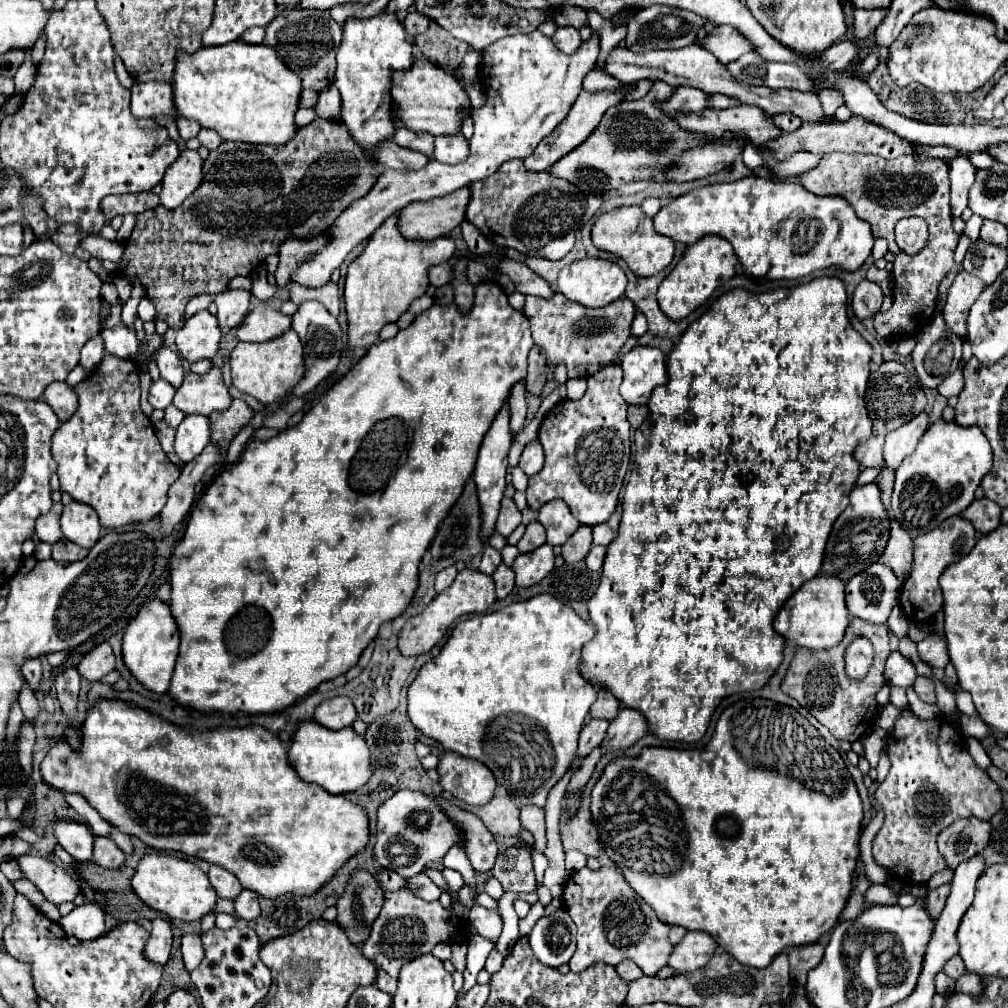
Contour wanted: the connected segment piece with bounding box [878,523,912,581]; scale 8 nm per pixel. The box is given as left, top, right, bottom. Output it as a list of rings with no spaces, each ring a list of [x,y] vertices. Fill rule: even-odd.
[[[892,523],[892,535],[884,549],[884,555],[878,559],[882,565],[890,567],[898,581],[904,581],[910,573],[912,565],[912,539],[906,531],[900,529],[900,525]]]

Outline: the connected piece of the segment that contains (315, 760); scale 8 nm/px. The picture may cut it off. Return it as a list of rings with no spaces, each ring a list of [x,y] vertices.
[[[314,721],[298,725],[290,745],[290,761],[296,767],[300,779],[316,783],[332,795],[346,795],[362,789],[370,781],[374,771],[370,749],[362,735],[358,735],[352,727],[328,731]]]

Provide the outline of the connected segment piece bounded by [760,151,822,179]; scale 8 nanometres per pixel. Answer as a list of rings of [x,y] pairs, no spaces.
[[[760,151],[760,155],[764,157],[764,161],[770,165],[770,169],[774,171],[774,175],[780,179],[780,177],[788,177],[788,175],[800,175],[800,173],[804,173],[804,171],[808,171],[810,167],[814,167],[822,157],[818,157],[818,155],[810,155],[810,153],[794,153],[792,157],[788,157],[786,161],[776,161],[776,159],[772,159],[772,153],[770,151],[766,151],[766,153],[762,153]]]

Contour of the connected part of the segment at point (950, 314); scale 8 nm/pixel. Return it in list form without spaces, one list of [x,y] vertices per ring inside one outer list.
[[[964,269],[956,275],[954,283],[950,285],[948,299],[942,313],[946,319],[946,327],[952,329],[956,335],[966,337],[968,311],[984,287],[986,285],[982,285],[982,281],[978,281],[976,277],[970,277],[970,273],[966,273]]]

